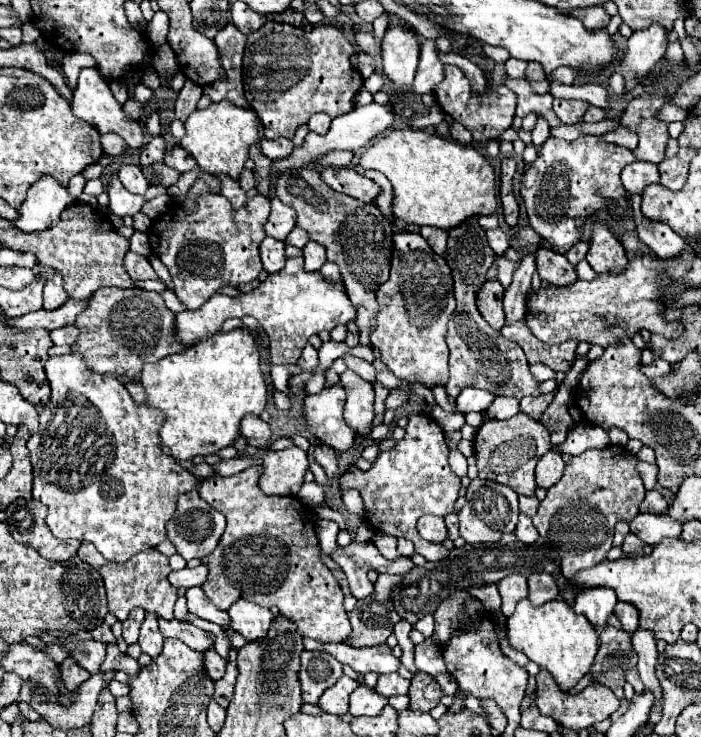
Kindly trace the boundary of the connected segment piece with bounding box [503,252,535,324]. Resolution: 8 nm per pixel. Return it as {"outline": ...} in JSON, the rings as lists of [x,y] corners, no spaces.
{"outline":[[[527,252],[521,260],[519,260],[519,268],[513,274],[513,282],[509,288],[505,288],[505,298],[503,298],[503,306],[505,306],[505,314],[507,314],[507,322],[517,322],[521,318],[525,318],[525,304],[527,304],[527,296],[531,290],[531,276],[535,272],[535,254]]]}

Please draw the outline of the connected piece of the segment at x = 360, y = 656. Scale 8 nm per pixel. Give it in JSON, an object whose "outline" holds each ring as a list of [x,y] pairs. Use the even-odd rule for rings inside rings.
{"outline":[[[305,638],[303,644],[307,650],[325,650],[333,654],[341,664],[349,664],[361,676],[367,672],[375,672],[375,674],[395,672],[399,666],[399,660],[393,658],[387,644],[373,648],[359,648],[359,650],[349,644],[323,644],[313,638]]]}

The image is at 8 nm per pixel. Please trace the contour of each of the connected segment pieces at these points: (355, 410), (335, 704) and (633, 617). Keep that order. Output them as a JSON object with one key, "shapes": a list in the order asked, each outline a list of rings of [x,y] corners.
{"shapes":[[[[345,370],[341,374],[341,384],[347,392],[345,402],[345,422],[357,432],[357,434],[369,434],[371,432],[371,420],[373,420],[373,384],[365,382],[361,376],[357,376],[351,370]]],[[[343,674],[341,680],[337,680],[337,684],[333,684],[323,692],[319,706],[329,714],[337,714],[337,716],[345,714],[349,710],[349,696],[357,686],[359,686],[357,680]]],[[[617,602],[615,616],[621,620],[621,626],[623,626],[625,632],[631,632],[633,634],[639,628],[639,614],[637,614],[637,608],[633,608],[631,604]]]]}

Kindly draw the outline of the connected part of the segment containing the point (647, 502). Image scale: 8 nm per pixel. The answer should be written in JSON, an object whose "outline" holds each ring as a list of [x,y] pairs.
{"outline":[[[649,490],[649,492],[645,494],[645,500],[643,500],[641,506],[639,506],[641,512],[651,512],[651,514],[665,514],[667,508],[669,508],[667,500],[665,500],[657,490]]]}

